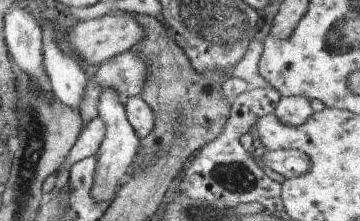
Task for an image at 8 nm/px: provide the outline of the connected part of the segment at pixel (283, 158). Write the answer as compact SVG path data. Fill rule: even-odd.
M275 149L261 152L263 153L261 164L282 174L286 179L303 175L311 165L309 156L296 149Z

